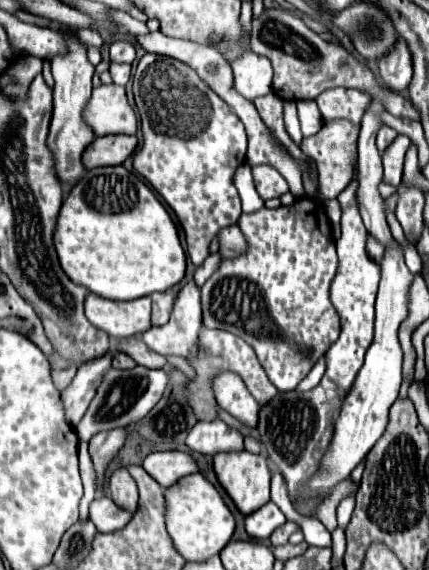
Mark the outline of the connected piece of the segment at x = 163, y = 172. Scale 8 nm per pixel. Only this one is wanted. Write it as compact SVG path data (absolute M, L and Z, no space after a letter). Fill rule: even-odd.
M146 53L132 75L132 93L142 121L142 149L134 155L134 169L162 195L162 199L176 213L184 237L188 256L195 266L208 257L208 245L218 229L234 225L242 213L240 197L232 183L232 175L246 157L246 131L242 121L226 107L226 103L202 81L190 67L162 55Z

